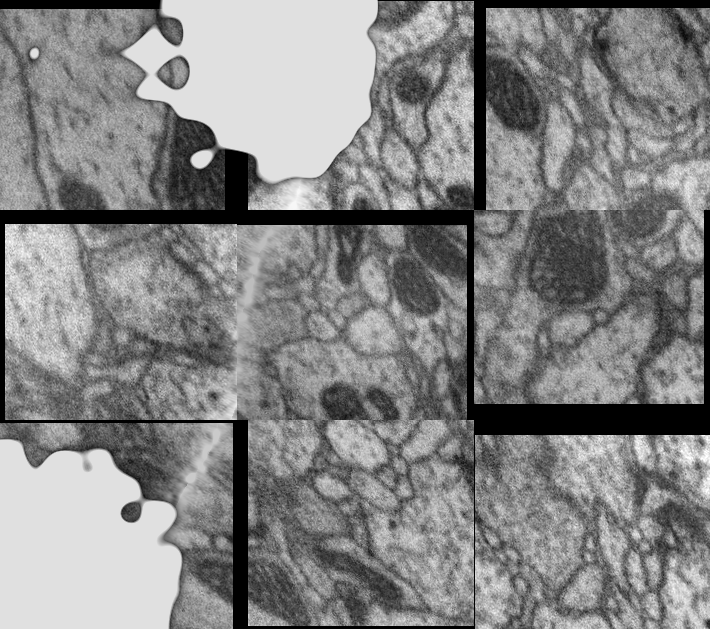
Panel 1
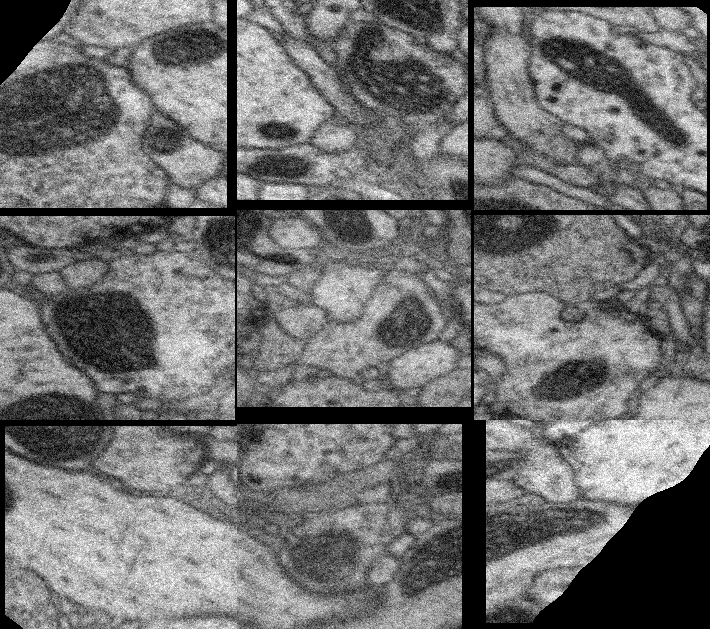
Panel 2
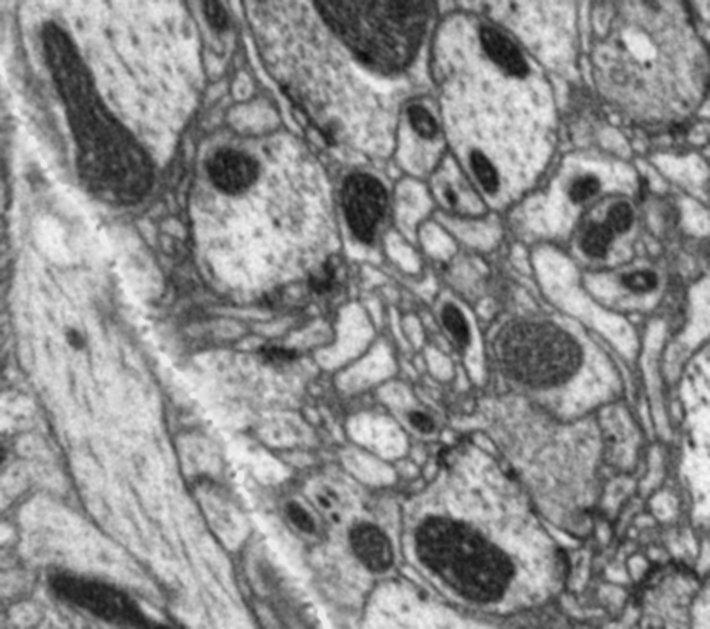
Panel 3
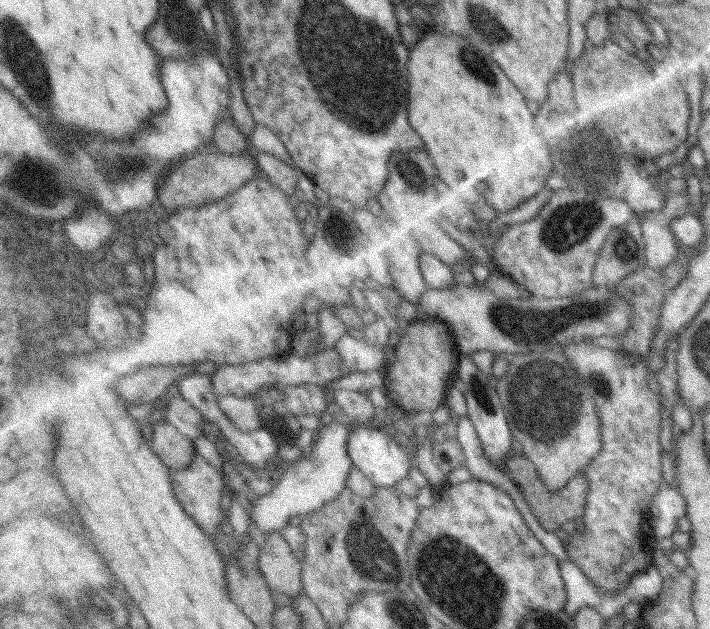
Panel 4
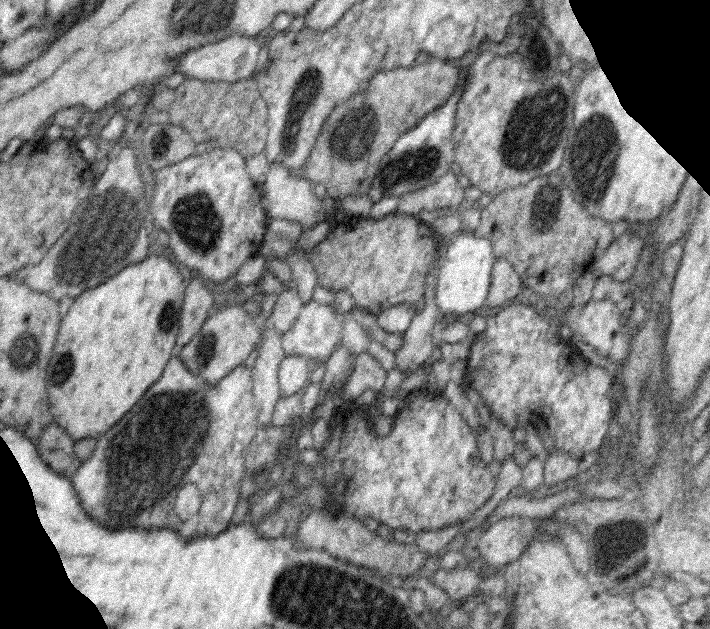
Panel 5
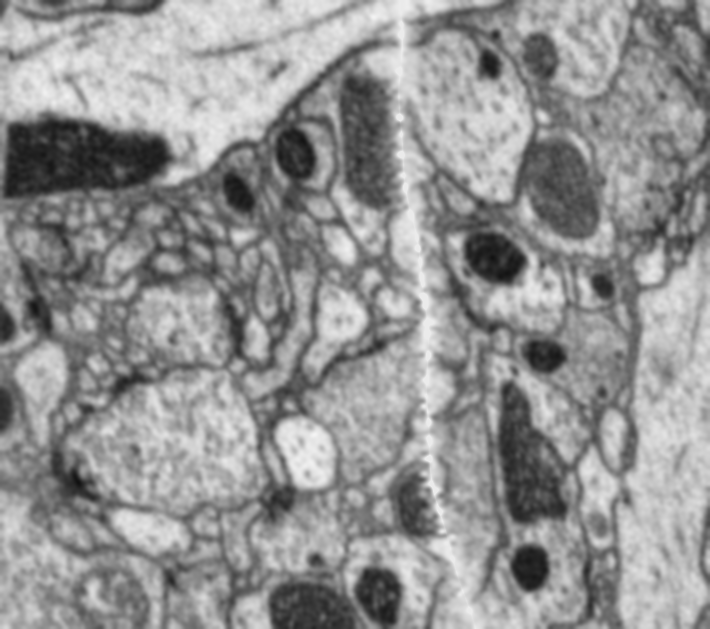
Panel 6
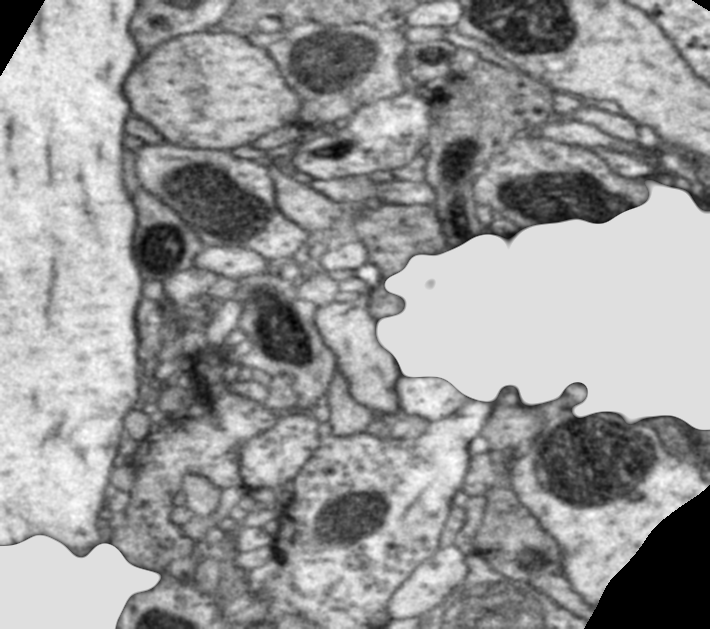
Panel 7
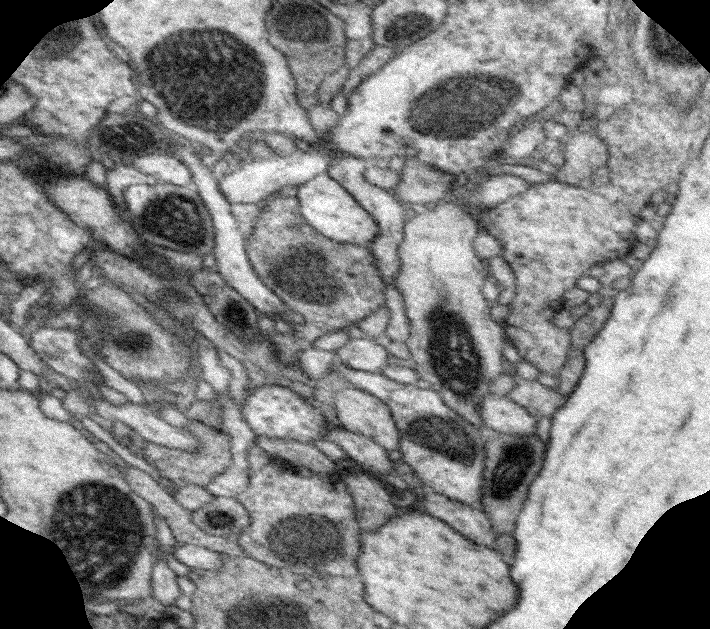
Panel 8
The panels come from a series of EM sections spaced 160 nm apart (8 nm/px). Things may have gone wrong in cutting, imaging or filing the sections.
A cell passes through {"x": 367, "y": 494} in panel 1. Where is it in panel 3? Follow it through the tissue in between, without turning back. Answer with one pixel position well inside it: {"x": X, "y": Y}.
{"x": 369, "y": 468}

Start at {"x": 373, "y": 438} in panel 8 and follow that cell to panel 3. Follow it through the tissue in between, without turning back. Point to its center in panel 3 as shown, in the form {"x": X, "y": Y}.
{"x": 423, "y": 145}

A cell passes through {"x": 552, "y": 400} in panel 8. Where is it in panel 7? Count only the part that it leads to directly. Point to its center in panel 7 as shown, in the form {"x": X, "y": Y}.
{"x": 182, "y": 286}

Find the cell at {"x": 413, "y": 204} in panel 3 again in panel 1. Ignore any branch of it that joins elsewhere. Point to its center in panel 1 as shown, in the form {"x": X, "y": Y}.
{"x": 402, "y": 161}

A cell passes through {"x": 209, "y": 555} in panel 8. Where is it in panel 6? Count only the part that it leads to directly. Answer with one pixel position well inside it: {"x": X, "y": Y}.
{"x": 650, "y": 267}

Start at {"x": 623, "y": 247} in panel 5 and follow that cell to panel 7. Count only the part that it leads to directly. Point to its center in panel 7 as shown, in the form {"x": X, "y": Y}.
{"x": 480, "y": 477}

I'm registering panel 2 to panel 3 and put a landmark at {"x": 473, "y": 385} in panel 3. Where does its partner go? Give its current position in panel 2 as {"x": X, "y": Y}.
{"x": 436, "y": 257}

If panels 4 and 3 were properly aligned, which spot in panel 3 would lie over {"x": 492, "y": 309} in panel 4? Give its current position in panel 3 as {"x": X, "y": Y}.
{"x": 492, "y": 286}

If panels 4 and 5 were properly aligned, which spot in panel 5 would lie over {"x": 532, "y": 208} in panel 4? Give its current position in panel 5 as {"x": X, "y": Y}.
{"x": 176, "y": 250}

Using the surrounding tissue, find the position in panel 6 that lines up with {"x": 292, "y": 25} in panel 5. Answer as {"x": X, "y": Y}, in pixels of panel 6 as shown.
{"x": 612, "y": 468}

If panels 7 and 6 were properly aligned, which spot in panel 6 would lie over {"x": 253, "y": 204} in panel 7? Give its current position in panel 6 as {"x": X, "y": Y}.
{"x": 391, "y": 202}

